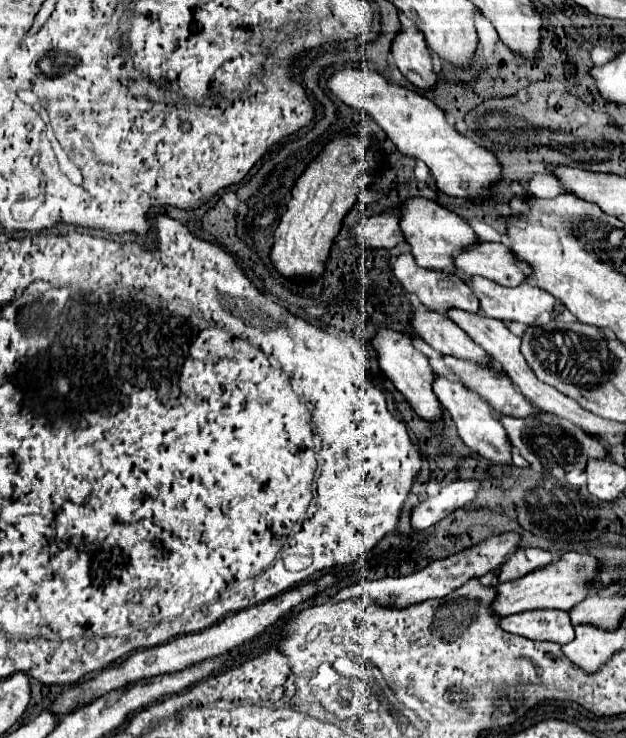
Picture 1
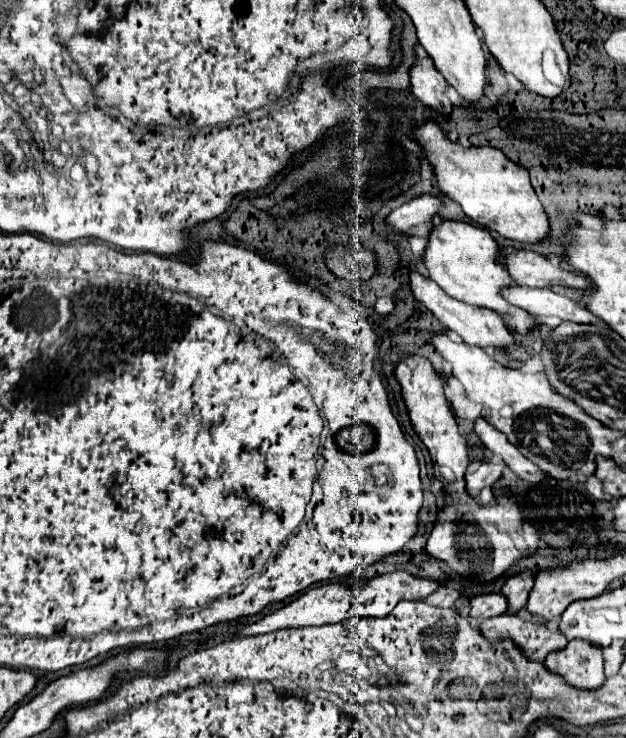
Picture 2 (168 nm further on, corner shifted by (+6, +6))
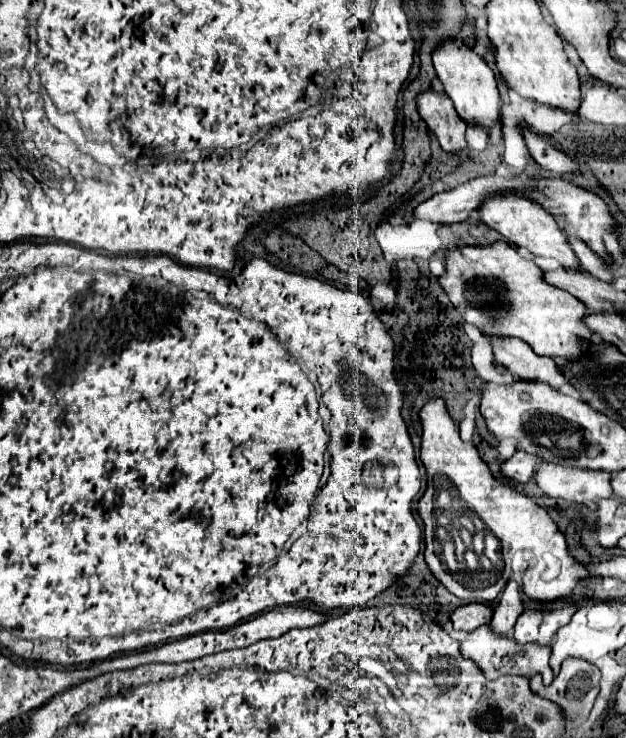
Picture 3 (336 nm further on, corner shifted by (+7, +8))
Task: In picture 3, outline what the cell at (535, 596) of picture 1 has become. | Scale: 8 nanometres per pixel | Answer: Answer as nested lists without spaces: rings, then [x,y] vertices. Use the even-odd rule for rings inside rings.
[[[463,604],[459,608],[455,608],[455,612],[451,614],[451,622],[455,630],[475,630],[481,624],[489,624],[493,616],[493,608],[489,604]]]

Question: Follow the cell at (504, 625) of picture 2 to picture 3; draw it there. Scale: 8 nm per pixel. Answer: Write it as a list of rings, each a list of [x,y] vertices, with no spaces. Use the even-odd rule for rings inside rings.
[[[483,624],[477,630],[473,630],[467,636],[467,640],[461,642],[461,650],[467,654],[467,658],[473,658],[477,662],[477,666],[481,666],[481,670],[485,672],[485,676],[489,680],[499,678],[503,674],[517,674],[517,676],[531,678],[537,672],[543,674],[543,682],[545,684],[549,684],[553,680],[553,670],[549,666],[551,646],[541,646],[537,642],[519,644],[515,638],[509,638],[509,636],[493,632],[493,628],[489,624]]]

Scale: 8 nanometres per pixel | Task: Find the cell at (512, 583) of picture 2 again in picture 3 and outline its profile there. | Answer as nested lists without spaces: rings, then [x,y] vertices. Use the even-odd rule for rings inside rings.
[[[509,580],[491,620],[493,630],[497,634],[511,634],[521,612],[523,612],[523,600],[521,600],[519,584],[515,580]]]

